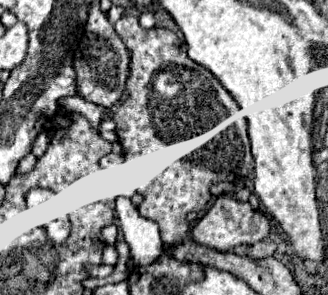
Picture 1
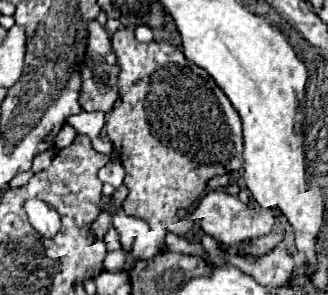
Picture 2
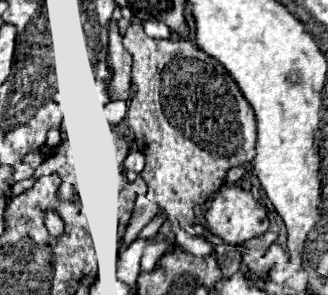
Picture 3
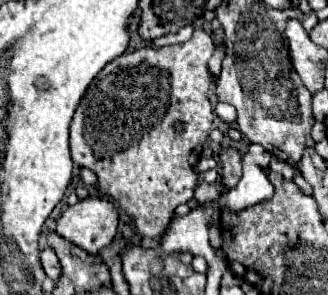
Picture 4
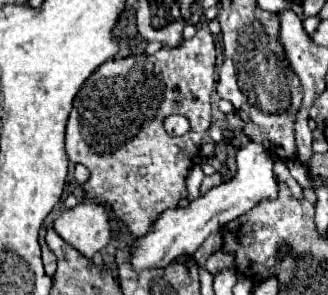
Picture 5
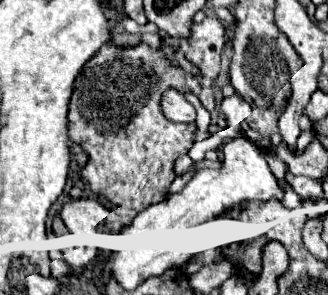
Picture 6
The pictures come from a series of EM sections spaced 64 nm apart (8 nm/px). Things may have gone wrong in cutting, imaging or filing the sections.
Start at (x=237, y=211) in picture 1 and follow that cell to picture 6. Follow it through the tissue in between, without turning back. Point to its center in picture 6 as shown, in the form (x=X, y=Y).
(x=87, y=220)

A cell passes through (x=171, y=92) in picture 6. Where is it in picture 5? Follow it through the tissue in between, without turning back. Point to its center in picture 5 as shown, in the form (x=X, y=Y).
(x=176, y=125)

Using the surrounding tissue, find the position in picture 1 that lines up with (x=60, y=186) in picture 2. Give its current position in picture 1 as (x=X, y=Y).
(x=62, y=174)

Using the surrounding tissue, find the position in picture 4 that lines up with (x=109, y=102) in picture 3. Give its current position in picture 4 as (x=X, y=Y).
(x=231, y=108)

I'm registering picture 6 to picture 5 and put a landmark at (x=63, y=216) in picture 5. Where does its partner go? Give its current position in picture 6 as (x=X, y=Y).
(x=70, y=205)

